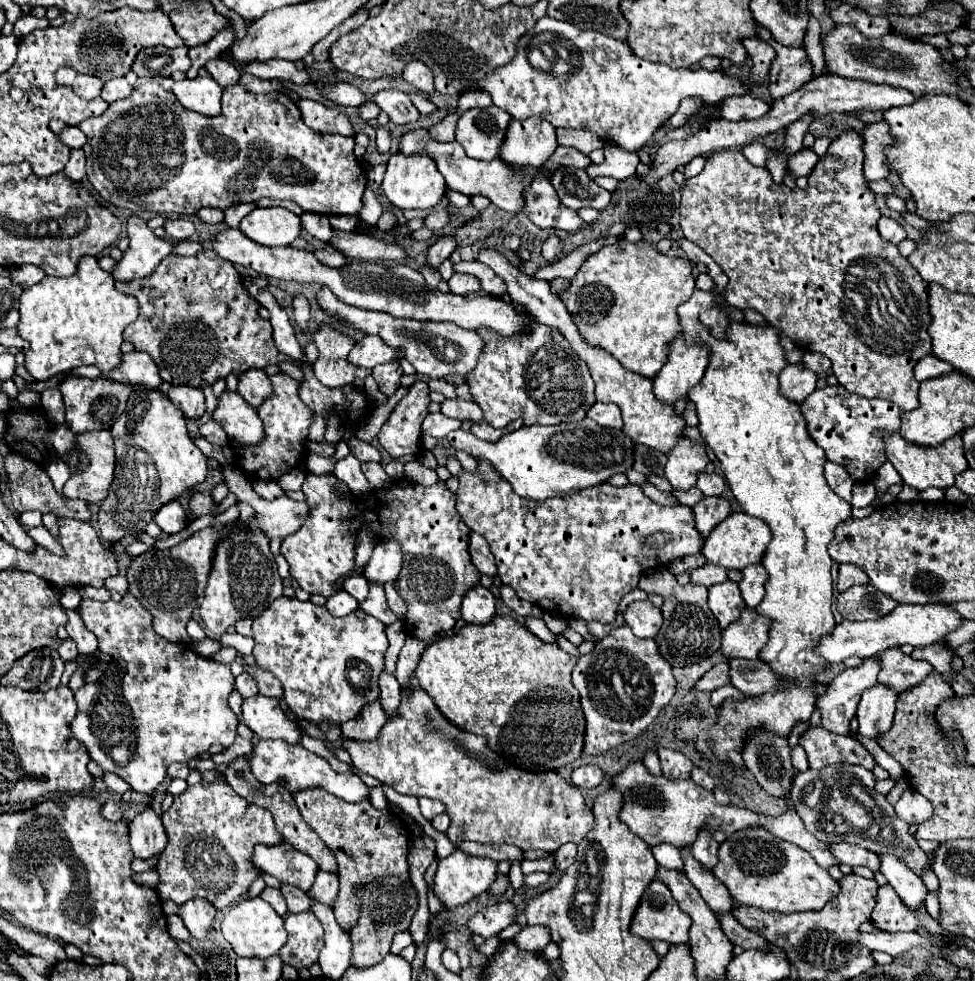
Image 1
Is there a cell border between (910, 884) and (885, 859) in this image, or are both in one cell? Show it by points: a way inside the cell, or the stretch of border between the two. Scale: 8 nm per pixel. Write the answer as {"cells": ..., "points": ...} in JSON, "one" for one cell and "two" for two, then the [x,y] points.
{"cells":"one","points":[[900,874]]}

